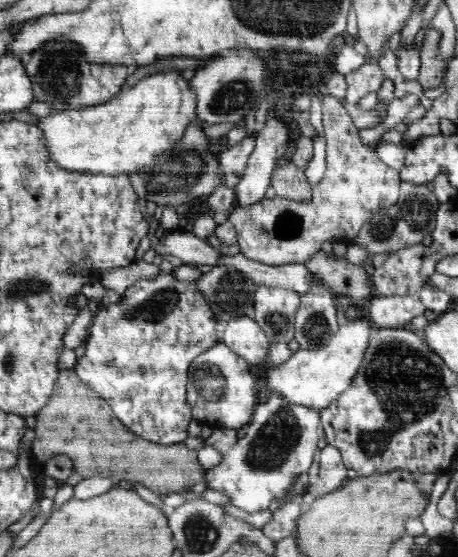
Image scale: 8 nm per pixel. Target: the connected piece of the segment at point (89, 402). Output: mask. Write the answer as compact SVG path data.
M63 369L55 384L54 392L45 402L44 408L35 414L35 440L31 442L28 452L31 458L35 458L40 464L45 464L51 457L57 454L67 454L71 457L73 471L81 473L88 479L95 475L114 475L120 480L135 482L145 488L154 491L155 496L165 496L173 492L180 492L201 482L204 468L198 461L198 451L189 449L184 442L179 444L155 444L133 434L114 415L113 409L107 401L103 400L89 385L81 382L73 369Z

